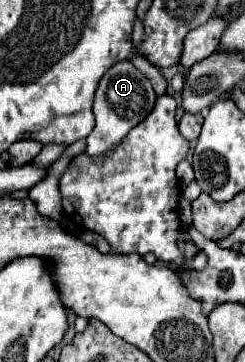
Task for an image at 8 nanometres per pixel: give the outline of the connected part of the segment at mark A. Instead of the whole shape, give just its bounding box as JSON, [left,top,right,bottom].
[87,60,157,156]

